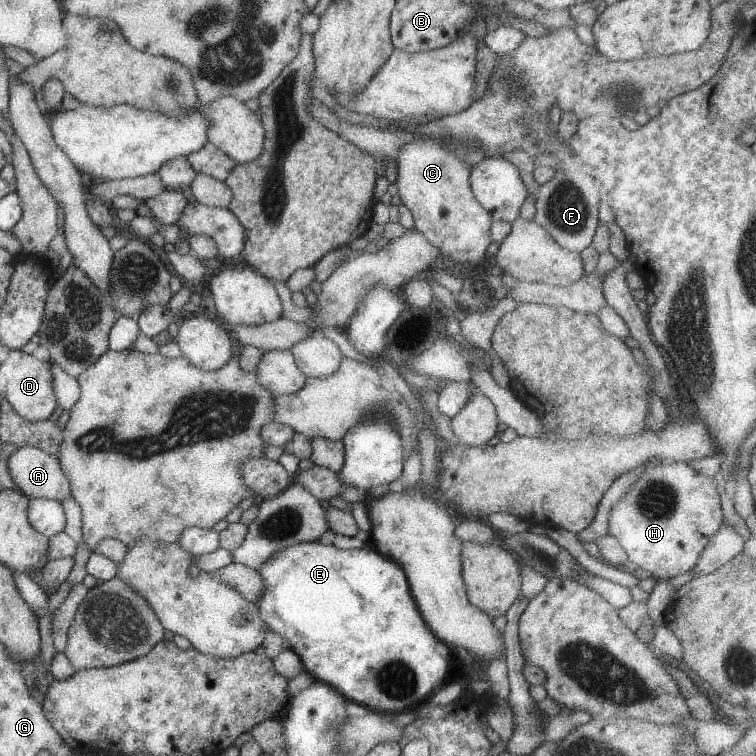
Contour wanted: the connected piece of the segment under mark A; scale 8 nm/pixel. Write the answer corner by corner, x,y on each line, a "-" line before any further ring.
34,446
19,447
6,460
6,469
18,490
29,498
43,497
58,503
70,496
70,486
58,459

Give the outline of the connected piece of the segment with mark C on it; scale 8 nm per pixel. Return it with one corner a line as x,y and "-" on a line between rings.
419,137
417,140
411,139
403,144
397,153
395,162
398,170
395,181
397,193
401,204
405,205
412,214
413,228
421,232
440,252
441,256
449,256
451,260
459,262
459,264
469,266
477,264
486,254
485,249
489,244
487,235
492,218
473,196
469,182
470,167
468,164
442,147
437,141
425,137

